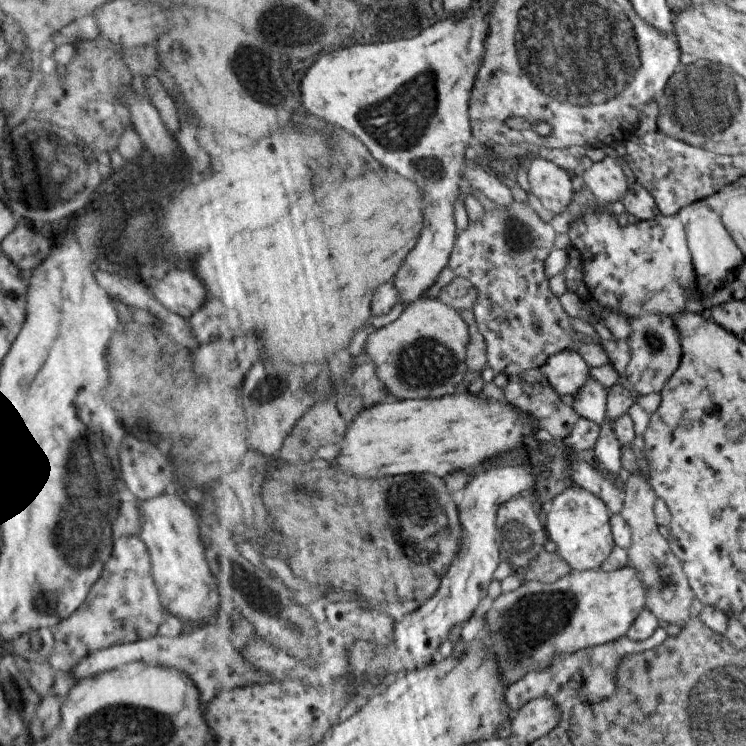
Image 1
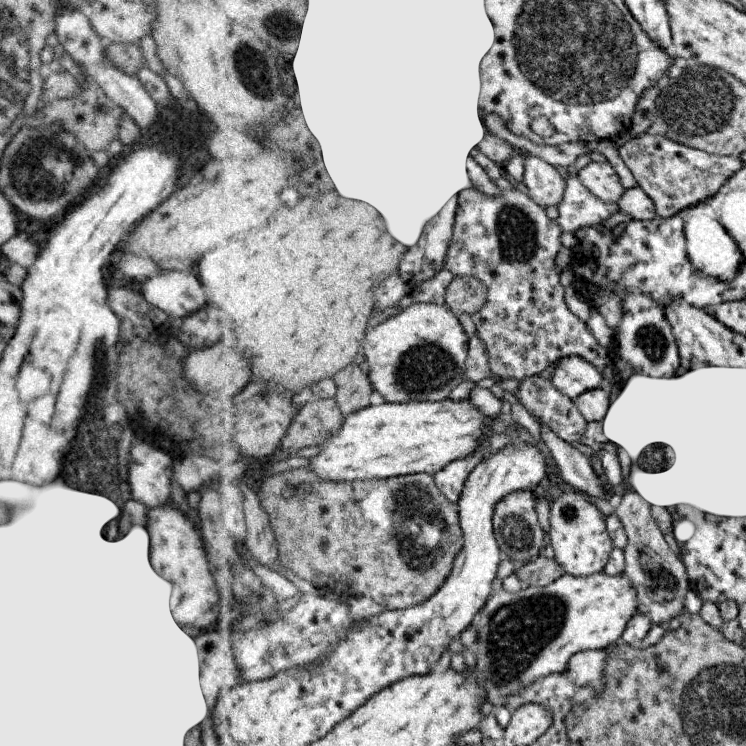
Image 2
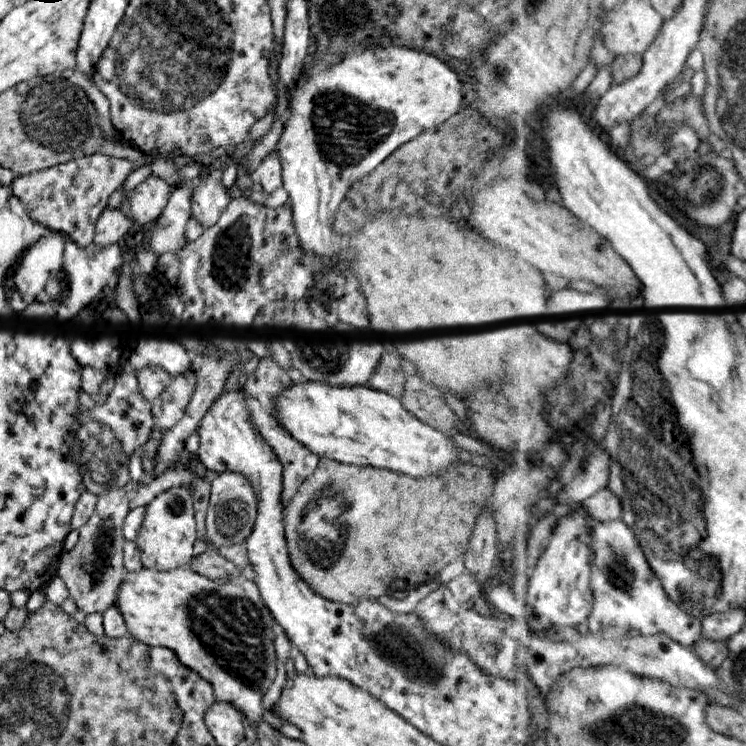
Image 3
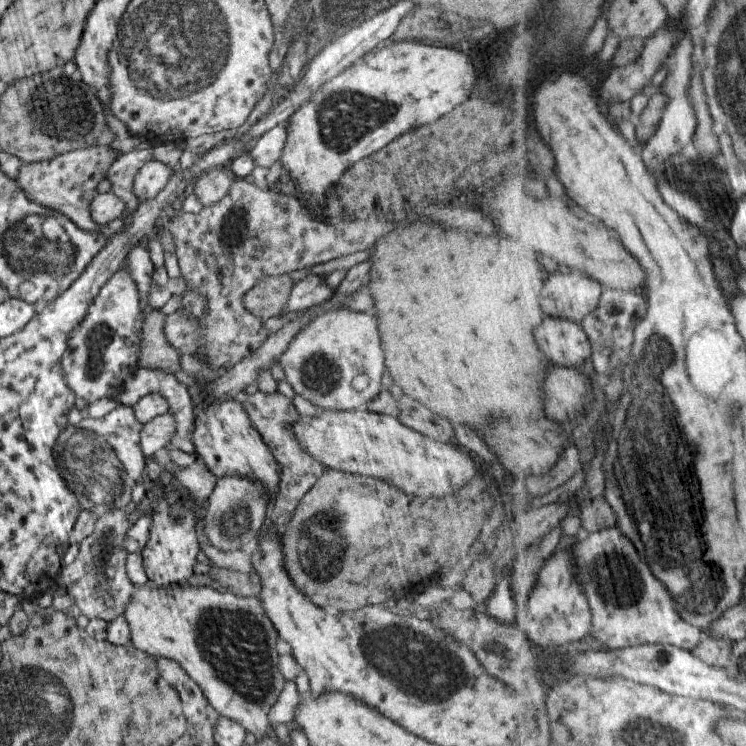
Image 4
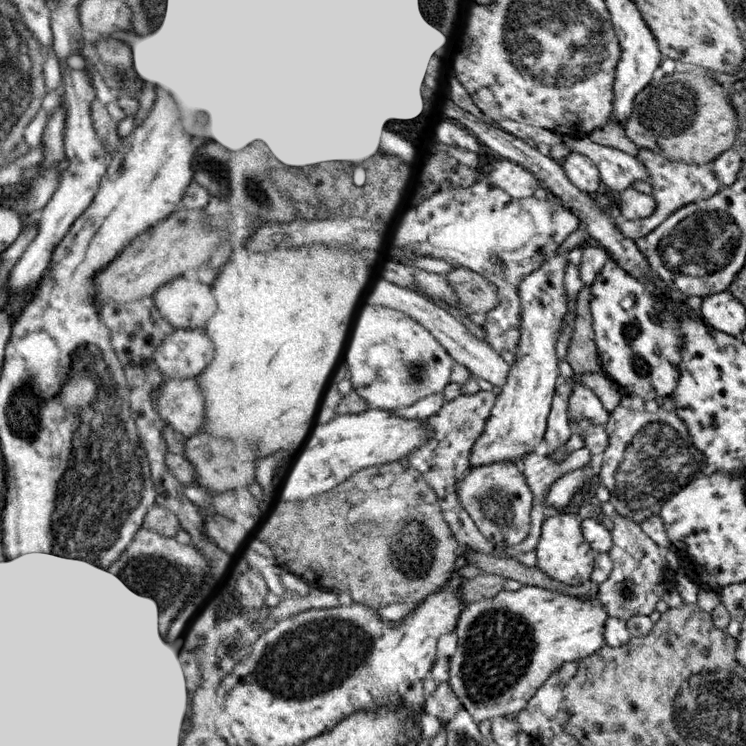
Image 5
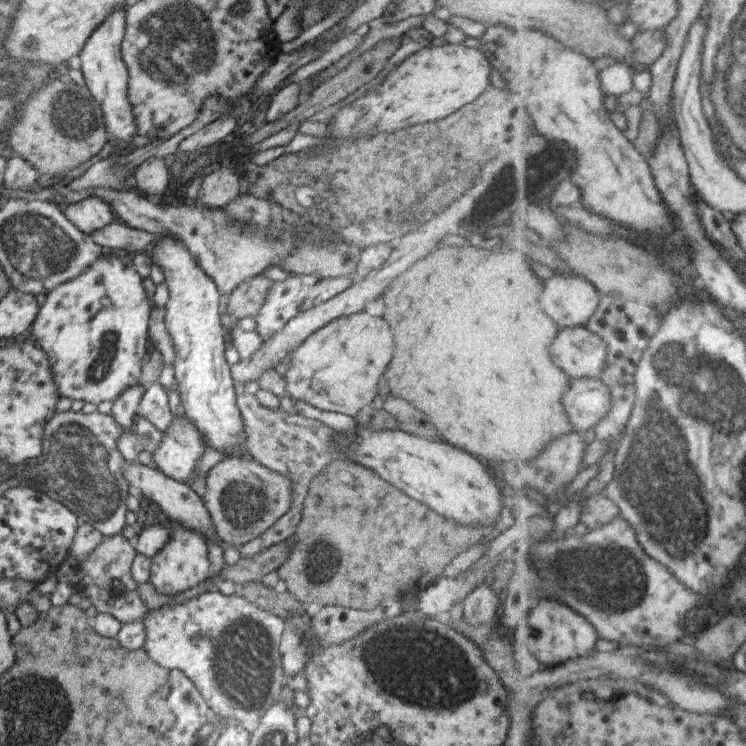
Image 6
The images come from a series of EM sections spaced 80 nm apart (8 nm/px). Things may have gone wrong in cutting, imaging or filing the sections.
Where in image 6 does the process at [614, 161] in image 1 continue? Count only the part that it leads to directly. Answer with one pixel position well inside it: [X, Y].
[150, 179]

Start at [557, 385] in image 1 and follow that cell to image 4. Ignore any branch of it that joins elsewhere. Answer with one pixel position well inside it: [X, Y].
[145, 381]

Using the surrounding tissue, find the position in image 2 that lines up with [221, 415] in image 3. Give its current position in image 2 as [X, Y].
[524, 433]

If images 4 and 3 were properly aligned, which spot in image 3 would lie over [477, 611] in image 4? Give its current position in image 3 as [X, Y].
[477, 605]

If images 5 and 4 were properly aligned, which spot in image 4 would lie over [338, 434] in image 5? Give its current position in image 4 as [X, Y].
[396, 439]

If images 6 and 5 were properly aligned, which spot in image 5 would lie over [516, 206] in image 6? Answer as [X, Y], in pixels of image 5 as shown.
[240, 211]

